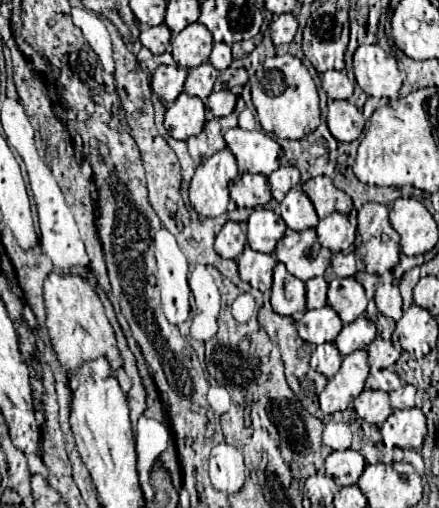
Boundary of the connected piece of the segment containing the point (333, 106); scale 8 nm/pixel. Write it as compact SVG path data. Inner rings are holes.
M330 101L326 122L330 127L330 133L338 141L350 143L360 137L366 119L350 101Z

